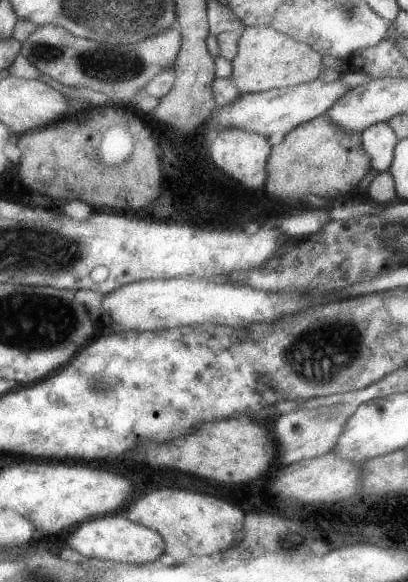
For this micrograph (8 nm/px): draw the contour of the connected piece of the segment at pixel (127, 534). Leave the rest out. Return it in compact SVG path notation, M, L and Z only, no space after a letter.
M119 515L98 516L91 520L77 525L75 531L67 537L67 545L81 556L96 558L103 561L114 561L117 563L126 563L127 565L141 565L142 563L151 563L158 559L161 553L164 553L163 539L138 523L127 521L125 517Z

